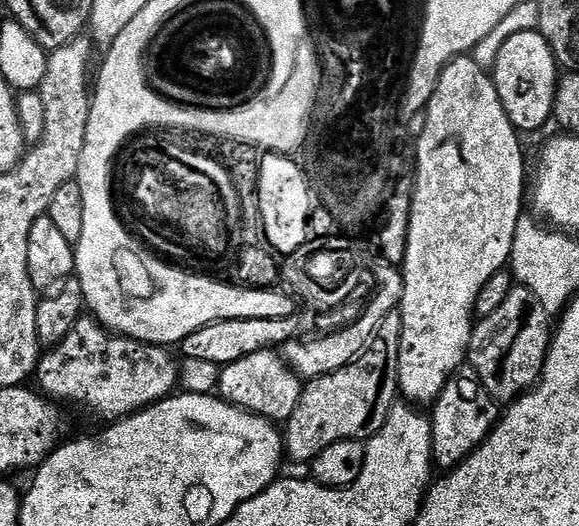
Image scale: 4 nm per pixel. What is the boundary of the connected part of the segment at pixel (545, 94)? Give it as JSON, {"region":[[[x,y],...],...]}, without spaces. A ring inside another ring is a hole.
{"region":[[[538,29],[513,33],[513,37],[505,41],[504,48],[497,55],[493,78],[497,93],[501,97],[501,105],[505,105],[505,113],[509,113],[509,121],[516,131],[539,131],[547,122],[552,122],[561,68],[553,49]]]}

